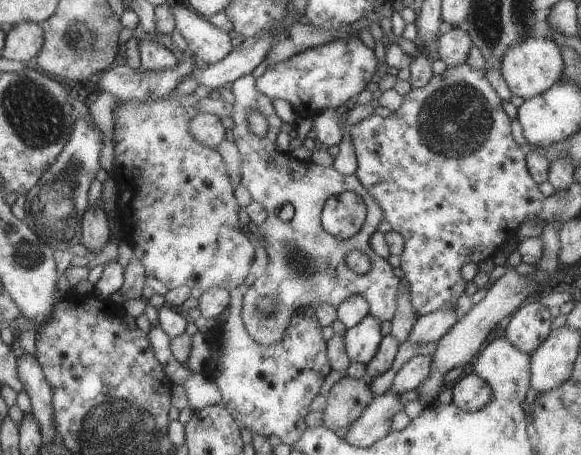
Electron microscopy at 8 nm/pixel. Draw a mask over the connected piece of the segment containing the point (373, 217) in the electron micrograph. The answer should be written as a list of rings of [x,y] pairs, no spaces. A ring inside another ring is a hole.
[[[251,75],[240,76],[231,84],[234,102],[230,118],[233,129],[229,132],[240,154],[240,182],[249,192],[252,200],[261,203],[267,212],[267,230],[265,230],[265,251],[268,256],[265,271],[257,272],[255,282],[247,288],[242,298],[241,318],[251,340],[261,346],[275,344],[283,338],[287,322],[297,308],[316,306],[327,303],[333,307],[347,300],[351,295],[361,295],[368,304],[369,314],[373,318],[389,322],[395,314],[395,299],[399,286],[398,271],[392,268],[387,259],[377,256],[371,246],[369,237],[383,218],[379,204],[365,192],[365,188],[355,175],[339,174],[333,166],[313,164],[310,160],[300,161],[289,152],[279,152],[275,146],[275,137],[280,132],[281,120],[275,114],[271,99],[255,88]],[[247,110],[257,110],[267,119],[265,136],[257,138],[249,132]],[[340,192],[354,192],[366,206],[363,224],[353,236],[339,239],[323,230],[320,223],[320,212],[326,198]],[[283,204],[291,204],[294,215],[290,221],[281,221],[277,217]],[[351,250],[363,252],[371,268],[365,274],[355,274],[347,268],[345,256]],[[267,296],[275,302],[273,312],[259,314],[257,300]]]

